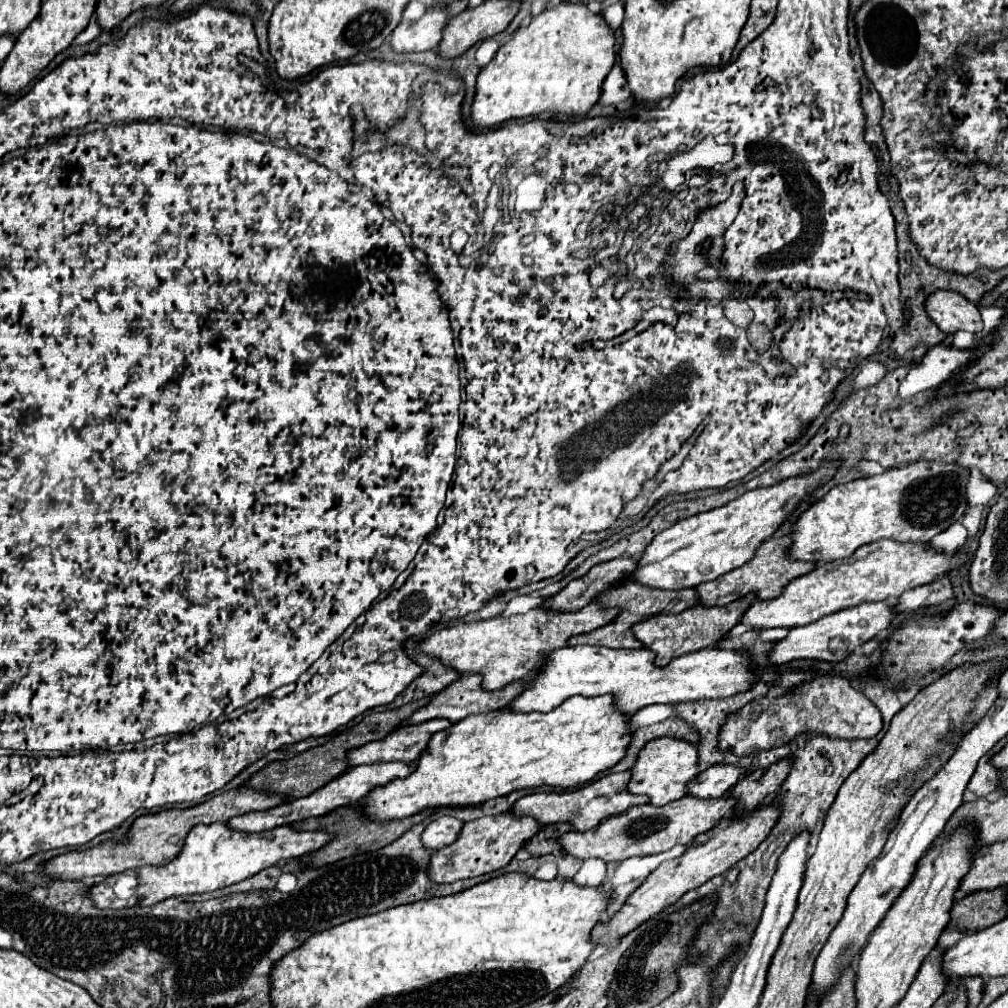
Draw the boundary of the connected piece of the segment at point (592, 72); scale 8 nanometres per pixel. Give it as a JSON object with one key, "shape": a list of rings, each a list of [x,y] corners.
{"shape":[[[563,1],[547,7],[527,25],[519,27],[511,41],[499,47],[497,55],[487,63],[477,77],[477,93],[473,101],[473,123],[481,127],[501,125],[509,119],[529,117],[539,113],[585,115],[601,97],[603,81],[615,65],[615,31],[605,23],[603,15],[595,15],[579,1]]]}

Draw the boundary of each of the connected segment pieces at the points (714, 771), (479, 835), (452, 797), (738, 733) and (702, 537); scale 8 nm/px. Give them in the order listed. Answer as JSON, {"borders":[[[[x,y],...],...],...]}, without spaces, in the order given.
{"borders":[[[[711,765],[689,783],[689,795],[699,799],[713,799],[727,795],[745,769],[737,765]]],[[[499,813],[493,817],[481,817],[481,819],[469,821],[469,823],[465,823],[465,827],[455,843],[439,849],[431,857],[429,877],[435,883],[453,883],[459,879],[493,873],[493,871],[509,865],[509,861],[515,857],[515,853],[541,829],[543,829],[543,825],[537,823],[537,819],[533,819],[529,815],[517,817],[513,813]]],[[[577,695],[573,699],[565,699],[565,703],[549,713],[489,711],[485,715],[469,715],[467,719],[461,719],[453,727],[431,737],[429,749],[415,763],[413,775],[373,789],[363,799],[363,811],[367,817],[373,815],[371,819],[391,821],[443,805],[479,805],[517,789],[533,789],[541,785],[563,789],[577,787],[591,781],[597,773],[617,765],[625,757],[625,751],[631,743],[631,733],[633,729],[629,727],[629,715],[613,711],[613,695],[603,695],[597,699],[585,699]]],[[[817,677],[811,683],[797,687],[783,697],[759,697],[747,703],[741,711],[729,715],[719,735],[719,747],[737,757],[759,753],[771,747],[789,743],[799,733],[823,733],[837,739],[871,739],[883,729],[879,709],[851,687],[843,677]]],[[[827,461],[807,475],[785,479],[773,487],[753,489],[719,509],[677,521],[653,539],[639,561],[639,569],[631,577],[637,583],[655,589],[687,589],[743,567],[749,563],[749,559],[753,559],[757,547],[765,543],[765,539],[771,539],[771,535],[787,521],[787,517],[801,505],[801,501],[805,501],[813,489],[821,487],[837,473],[839,465],[839,461]]]]}

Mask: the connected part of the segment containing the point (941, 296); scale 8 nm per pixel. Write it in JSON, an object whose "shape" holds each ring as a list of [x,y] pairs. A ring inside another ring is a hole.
{"shape":[[[935,291],[925,301],[925,307],[943,333],[979,333],[983,329],[979,307],[955,291]]]}

